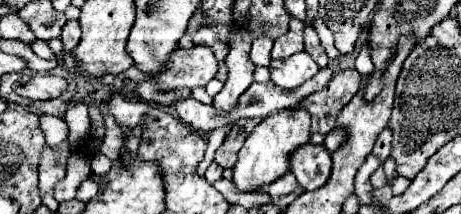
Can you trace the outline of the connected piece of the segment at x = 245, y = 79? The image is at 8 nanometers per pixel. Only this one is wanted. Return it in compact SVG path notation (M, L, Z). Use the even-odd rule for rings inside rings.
M233 30L231 32L231 46L227 54L227 68L229 78L223 86L223 90L215 96L213 106L221 110L223 114L231 112L237 106L239 96L251 86L253 82L253 70L255 64L249 60L251 50L251 32L249 30Z

